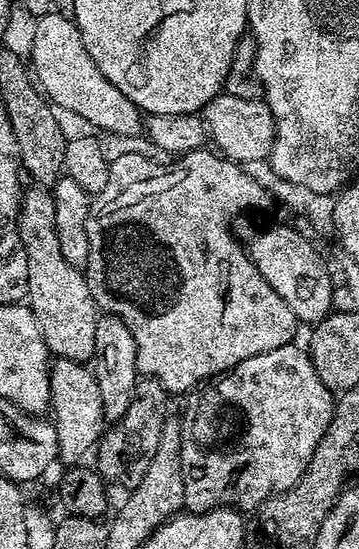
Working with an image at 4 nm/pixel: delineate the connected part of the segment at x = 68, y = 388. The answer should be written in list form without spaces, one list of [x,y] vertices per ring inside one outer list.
[[[54,357],[49,368],[49,383],[51,384],[51,418],[57,427],[57,456],[65,464],[77,464],[84,454],[94,449],[100,442],[102,434],[107,429],[105,413],[103,412],[103,395],[99,393],[99,384],[95,380],[92,369],[86,363],[75,360]]]

